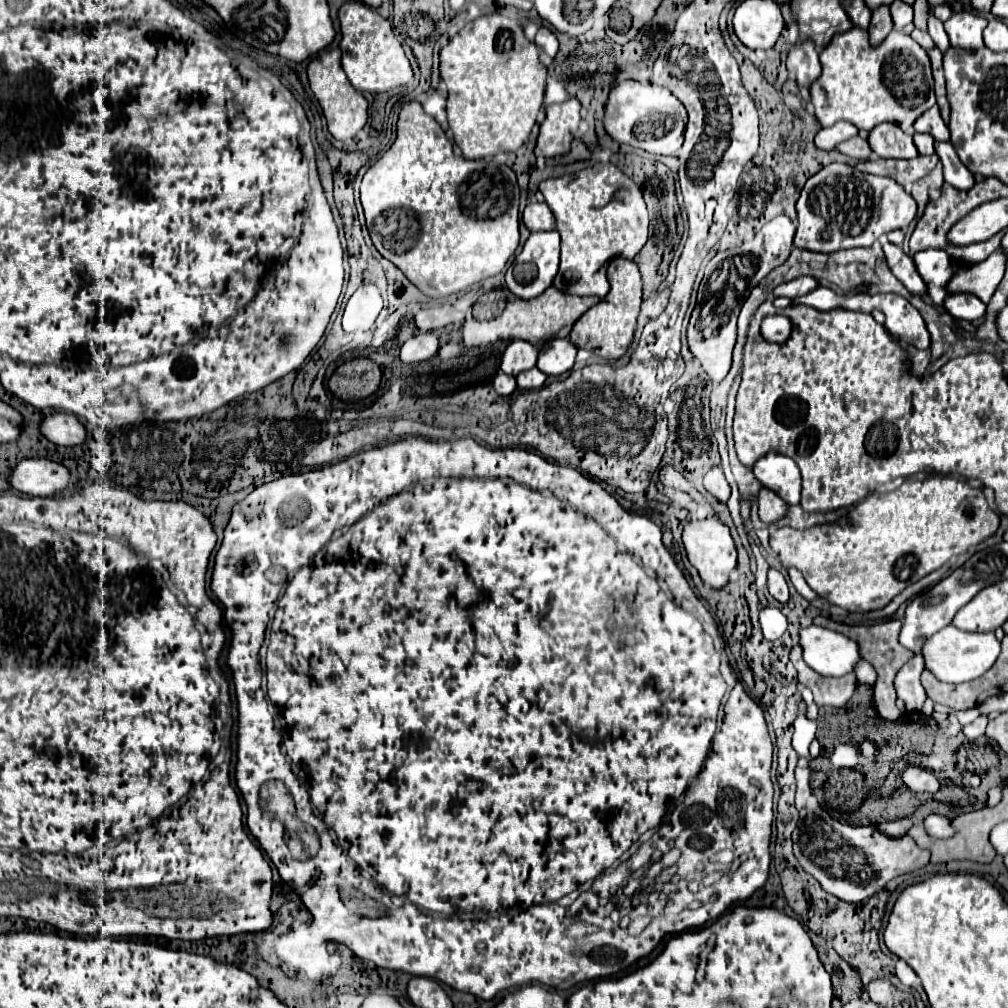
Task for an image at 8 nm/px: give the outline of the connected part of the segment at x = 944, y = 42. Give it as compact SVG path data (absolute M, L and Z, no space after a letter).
M930 11L930 19L928 19L928 33L930 33L930 37L932 37L934 43L936 43L936 47L938 47L942 53L946 53L946 51L950 49L950 41L948 41L948 35L946 35L946 31L944 31L944 25L932 15L932 11Z

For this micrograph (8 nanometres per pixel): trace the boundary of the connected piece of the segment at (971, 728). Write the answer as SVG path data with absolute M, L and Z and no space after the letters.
M980 715L980 717L978 717L974 723L970 723L970 725L966 725L966 727L964 727L964 735L966 735L968 739L976 739L976 737L984 735L986 725L988 725L986 715Z

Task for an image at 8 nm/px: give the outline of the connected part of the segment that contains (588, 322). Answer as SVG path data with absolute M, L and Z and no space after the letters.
M618 257L608 263L608 281L610 281L608 295L574 323L570 341L576 347L594 351L602 359L616 361L628 351L632 337L634 337L636 317L640 313L640 303L642 303L642 279L640 279L640 271L634 261Z

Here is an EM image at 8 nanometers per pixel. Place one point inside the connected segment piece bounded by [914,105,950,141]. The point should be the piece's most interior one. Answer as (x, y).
(930, 122)

